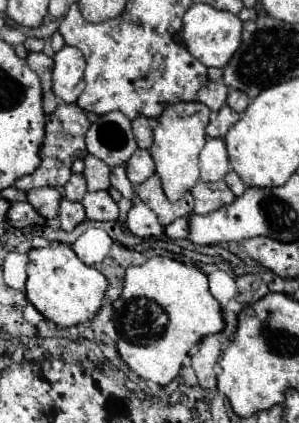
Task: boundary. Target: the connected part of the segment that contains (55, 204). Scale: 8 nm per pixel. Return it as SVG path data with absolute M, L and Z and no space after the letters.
M39 187L31 189L27 193L27 201L47 219L55 219L59 213L59 201L61 201L61 191L57 187Z

